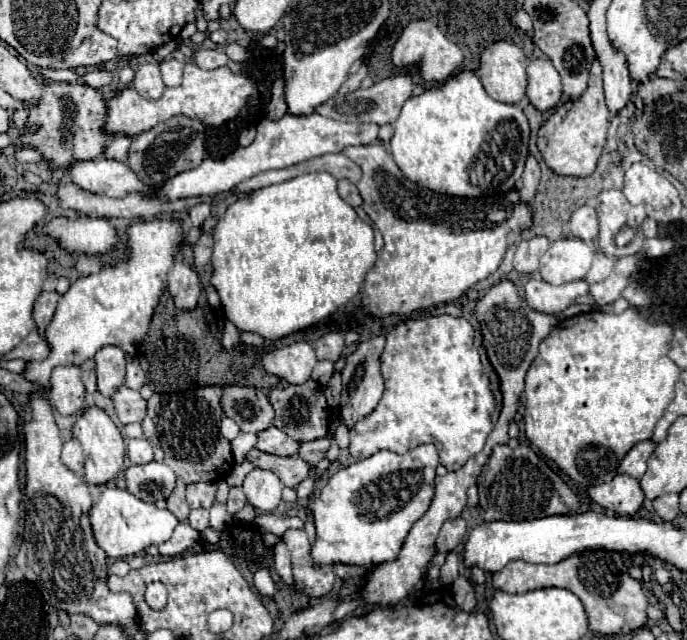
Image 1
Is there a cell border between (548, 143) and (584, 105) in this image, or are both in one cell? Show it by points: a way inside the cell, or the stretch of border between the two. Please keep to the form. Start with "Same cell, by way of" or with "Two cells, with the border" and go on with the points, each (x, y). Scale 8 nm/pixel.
Same cell, by way of (565, 127)

